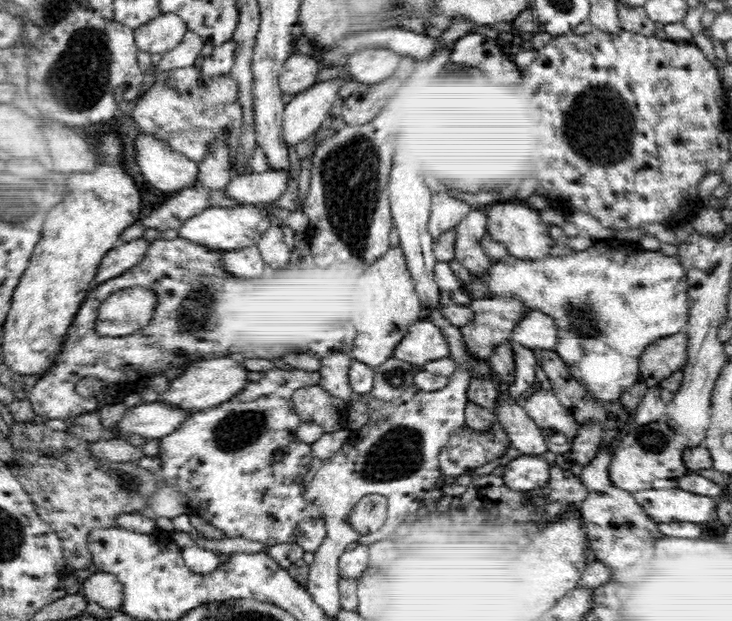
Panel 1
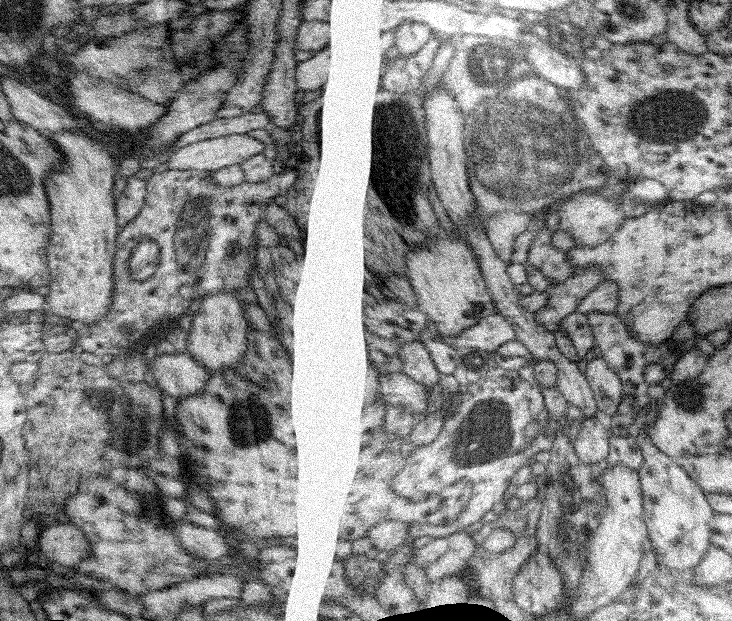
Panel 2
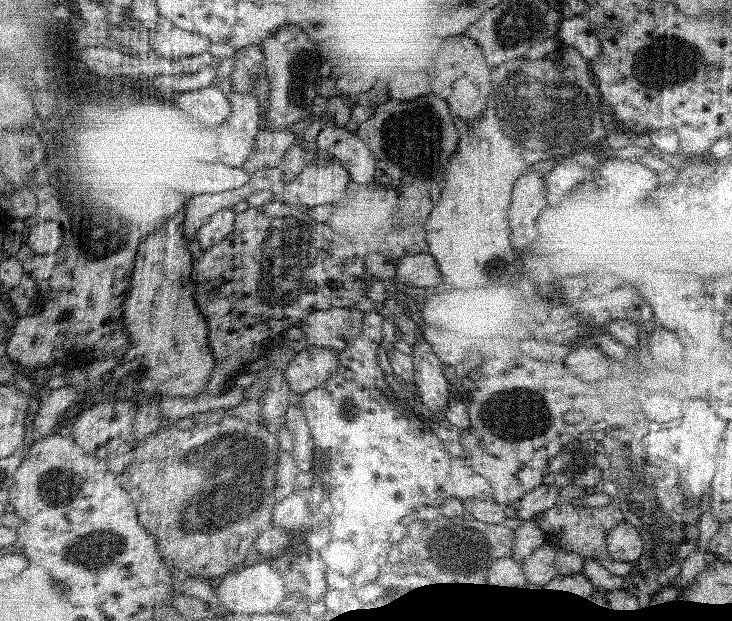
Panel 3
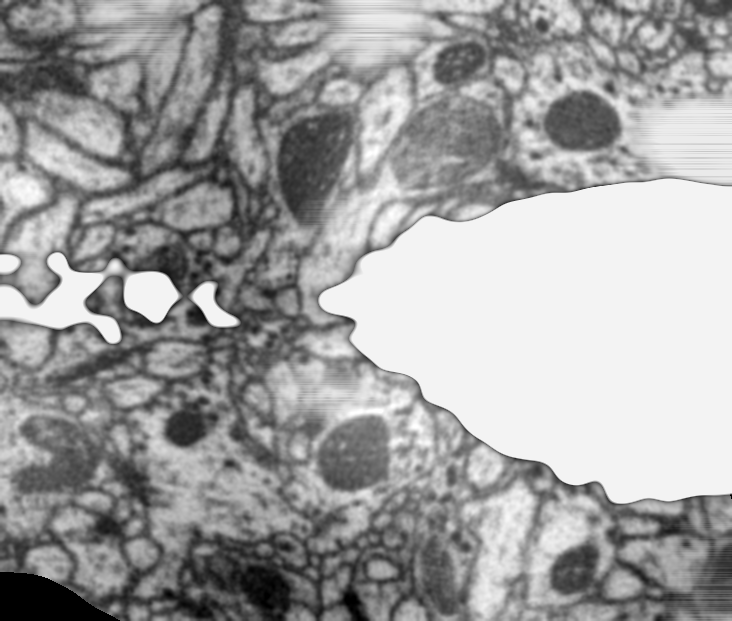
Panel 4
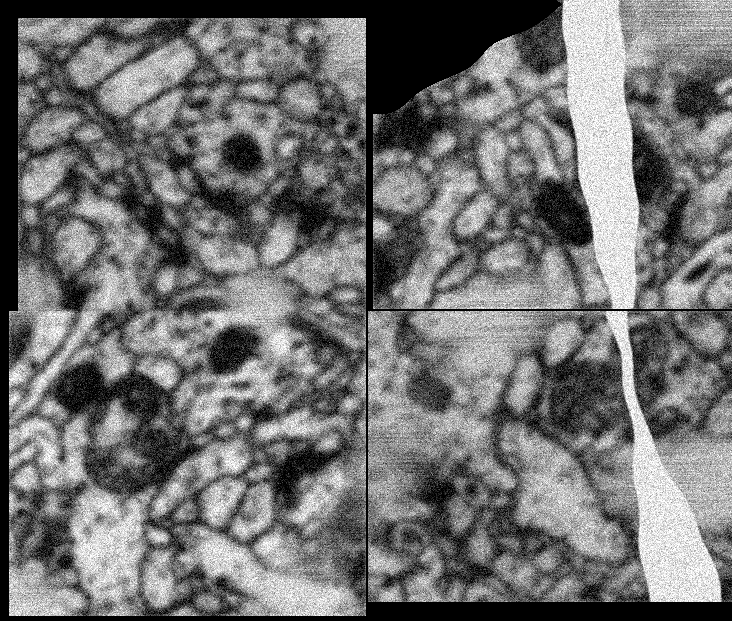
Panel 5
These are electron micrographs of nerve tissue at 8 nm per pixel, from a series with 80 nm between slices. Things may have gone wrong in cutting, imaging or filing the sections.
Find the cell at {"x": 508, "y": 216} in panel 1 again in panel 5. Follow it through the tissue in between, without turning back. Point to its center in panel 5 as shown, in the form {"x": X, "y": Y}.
{"x": 219, "y": 503}

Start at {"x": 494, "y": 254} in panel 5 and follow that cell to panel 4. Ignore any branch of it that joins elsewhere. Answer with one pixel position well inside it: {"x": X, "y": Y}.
{"x": 120, "y": 84}

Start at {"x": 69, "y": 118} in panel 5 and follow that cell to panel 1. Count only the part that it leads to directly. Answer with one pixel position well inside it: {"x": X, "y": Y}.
{"x": 211, "y": 381}

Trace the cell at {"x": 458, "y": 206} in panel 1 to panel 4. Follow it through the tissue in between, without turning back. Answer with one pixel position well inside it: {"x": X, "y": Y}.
{"x": 388, "y": 223}

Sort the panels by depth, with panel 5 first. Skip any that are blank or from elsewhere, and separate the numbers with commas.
5, 3, 4, 2, 1

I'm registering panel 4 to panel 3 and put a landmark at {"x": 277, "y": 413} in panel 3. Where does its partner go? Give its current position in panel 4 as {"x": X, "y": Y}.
{"x": 103, "y": 418}

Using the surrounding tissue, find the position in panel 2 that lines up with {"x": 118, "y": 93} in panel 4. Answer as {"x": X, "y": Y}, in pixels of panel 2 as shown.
{"x": 113, "y": 70}

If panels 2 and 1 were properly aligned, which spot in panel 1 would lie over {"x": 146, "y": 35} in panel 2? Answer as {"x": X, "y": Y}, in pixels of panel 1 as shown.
{"x": 178, "y": 82}

